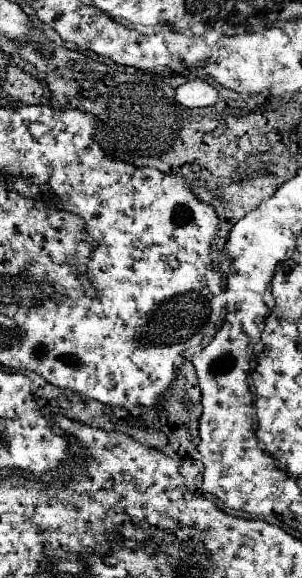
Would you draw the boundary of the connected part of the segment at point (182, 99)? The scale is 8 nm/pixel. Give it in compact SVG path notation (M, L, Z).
M193 79L175 91L175 99L183 107L209 107L217 101L217 89L203 79Z

